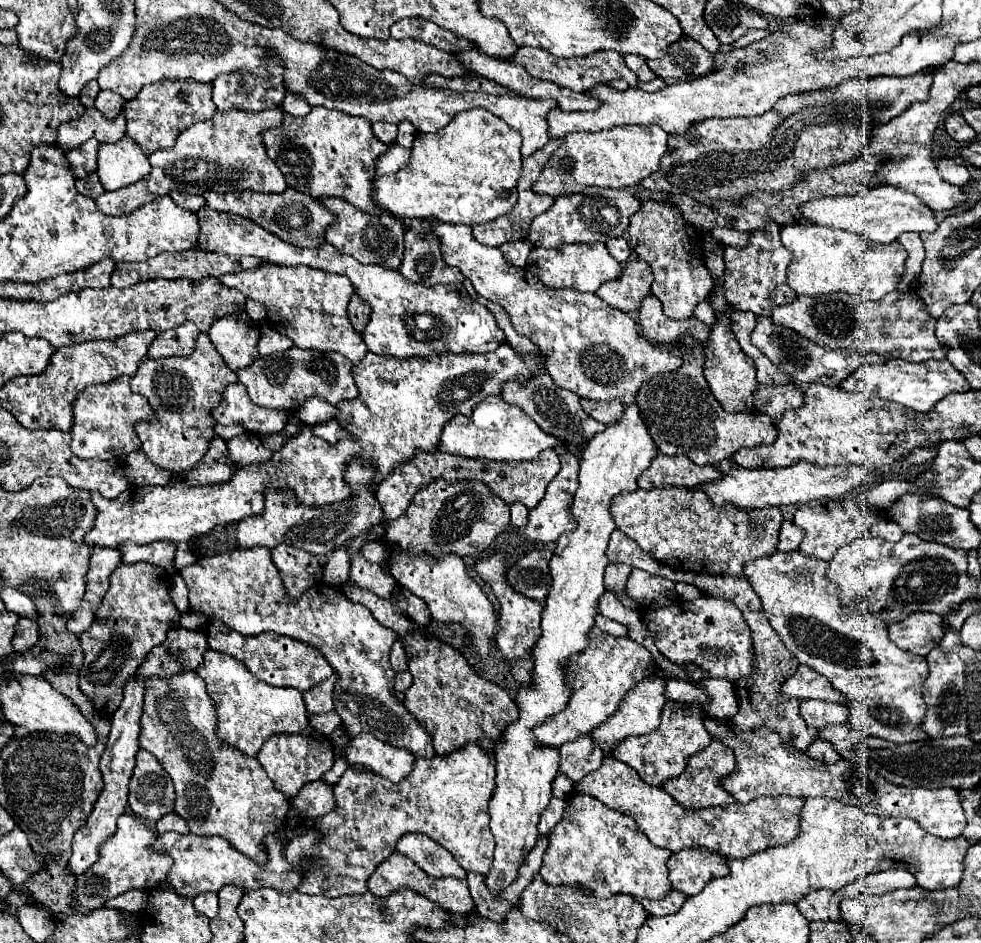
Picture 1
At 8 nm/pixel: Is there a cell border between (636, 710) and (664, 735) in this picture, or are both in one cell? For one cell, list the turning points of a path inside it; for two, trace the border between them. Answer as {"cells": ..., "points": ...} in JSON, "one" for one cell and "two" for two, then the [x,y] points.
{"cells":"two","points":[[611,753],[614,745],[623,741],[626,737],[639,734],[645,735],[657,729],[660,726],[660,715],[667,700]]}

